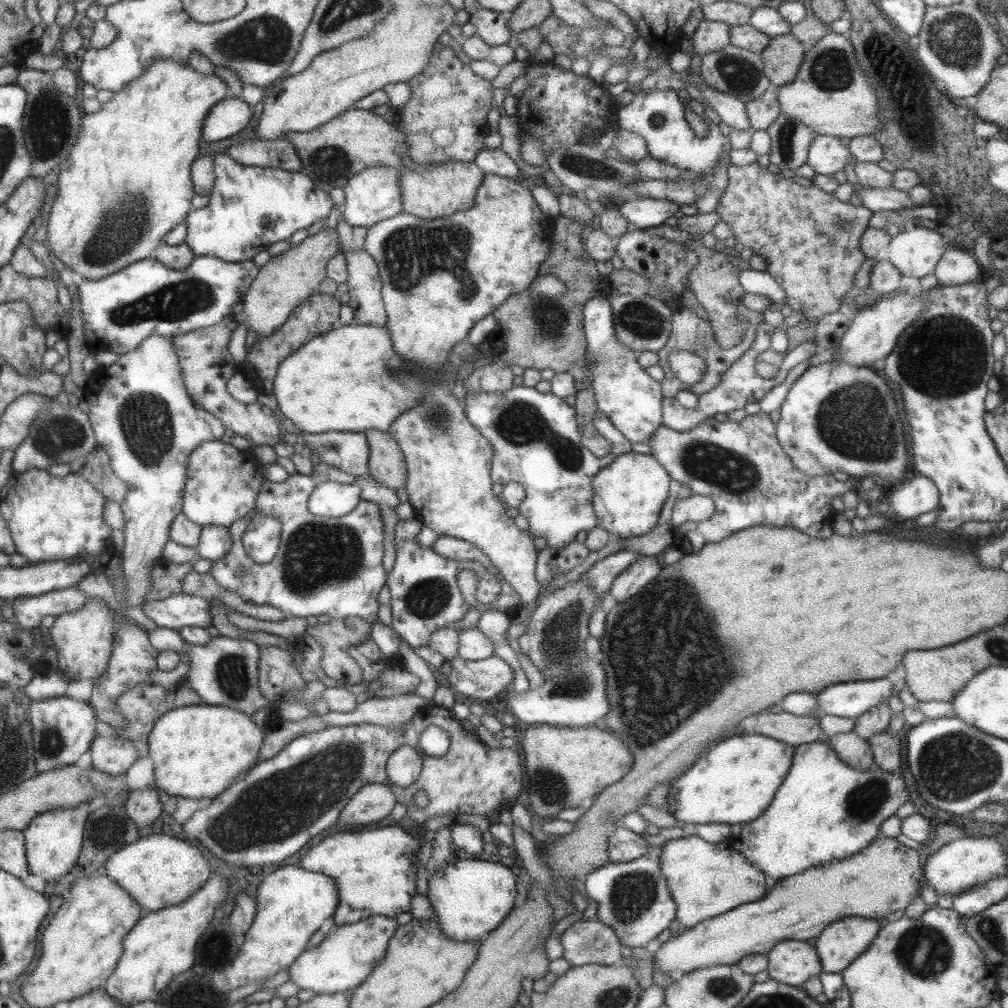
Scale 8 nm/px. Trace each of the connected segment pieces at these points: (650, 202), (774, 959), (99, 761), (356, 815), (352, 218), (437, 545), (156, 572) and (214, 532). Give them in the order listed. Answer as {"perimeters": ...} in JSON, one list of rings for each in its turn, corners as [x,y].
{"perimeters":[[[[638,196],[631,201],[625,200],[619,206],[619,213],[638,229],[651,231],[661,226],[669,216],[673,216],[677,209],[677,204],[671,201]]],[[[785,940],[777,942],[767,956],[767,972],[770,979],[781,984],[799,987],[821,970],[815,947],[806,941]]],[[[95,734],[89,750],[91,766],[105,774],[124,774],[137,758],[137,750],[131,741],[119,736]]],[[[381,783],[361,786],[337,814],[337,822],[345,826],[377,822],[397,805],[391,789]]],[[[390,167],[365,168],[362,172],[355,174],[342,190],[344,191],[345,203],[340,208],[340,217],[349,226],[363,226],[368,229],[376,222],[391,218],[402,211],[398,171]]],[[[440,535],[431,542],[431,550],[451,560],[475,561],[481,563],[492,575],[498,576],[497,567],[473,544],[457,537]]],[[[162,557],[153,561],[149,569],[149,589],[139,606],[181,594],[185,574],[191,571],[193,571],[191,562],[175,564]]],[[[202,526],[196,546],[196,554],[198,558],[215,562],[229,552],[230,546],[231,537],[228,533],[228,527]]]]}

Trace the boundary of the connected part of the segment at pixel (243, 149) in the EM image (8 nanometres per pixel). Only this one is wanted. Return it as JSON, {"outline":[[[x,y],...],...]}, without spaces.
{"outline":[[[280,137],[273,141],[247,140],[243,144],[227,148],[227,153],[234,162],[242,166],[259,166],[301,171],[302,165],[294,147]]]}

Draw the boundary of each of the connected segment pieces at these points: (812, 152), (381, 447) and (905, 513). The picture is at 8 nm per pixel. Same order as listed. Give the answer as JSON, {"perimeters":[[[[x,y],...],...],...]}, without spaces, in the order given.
{"perimeters":[[[[816,134],[810,143],[806,164],[813,169],[815,175],[832,176],[843,171],[849,158],[852,158],[848,146],[841,144],[836,137]]],[[[364,430],[368,446],[368,468],[379,484],[395,490],[405,486],[406,468],[403,453],[393,437],[381,430]]],[[[915,474],[915,478],[894,488],[889,494],[888,504],[893,514],[899,514],[901,518],[915,518],[917,514],[929,512],[937,506],[937,487],[923,475]]]]}

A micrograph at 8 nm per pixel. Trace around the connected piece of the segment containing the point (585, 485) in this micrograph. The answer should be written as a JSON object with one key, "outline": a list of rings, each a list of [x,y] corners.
{"outline":[[[513,386],[511,393],[467,393],[461,401],[465,416],[484,436],[492,448],[490,479],[491,482],[504,485],[506,482],[518,482],[525,491],[524,499],[517,506],[523,518],[527,518],[528,530],[534,536],[545,538],[546,546],[563,548],[575,540],[577,532],[588,532],[597,527],[597,517],[593,512],[592,480],[597,471],[607,466],[620,454],[631,451],[631,443],[611,426],[611,446],[609,456],[597,458],[591,454],[579,439],[575,425],[574,408],[566,404],[562,398],[547,393],[541,394],[533,387]]]}

